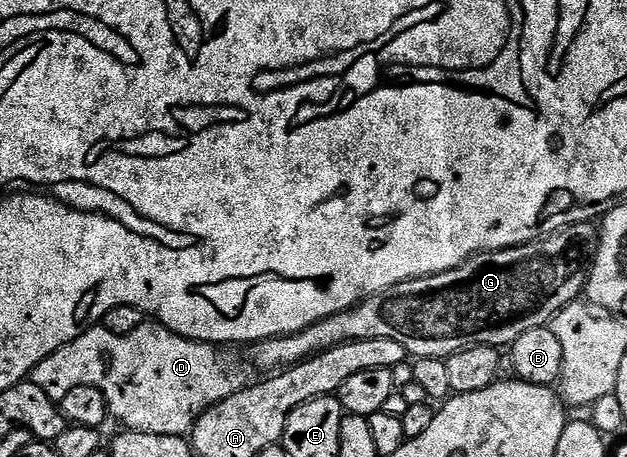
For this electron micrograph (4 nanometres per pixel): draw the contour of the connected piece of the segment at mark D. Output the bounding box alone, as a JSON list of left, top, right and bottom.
[31,321,251,436]

